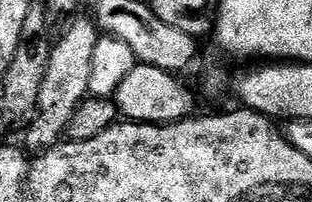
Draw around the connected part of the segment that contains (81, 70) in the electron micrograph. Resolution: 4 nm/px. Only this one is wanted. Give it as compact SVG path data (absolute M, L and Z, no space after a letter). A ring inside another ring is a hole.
M76 17L65 29L58 40L52 45L49 68L45 72L38 93L36 113L28 123L29 130L25 134L28 146L42 152L56 145L67 131L73 112L88 97L90 65L93 64L93 50L100 40L98 26L90 18Z

